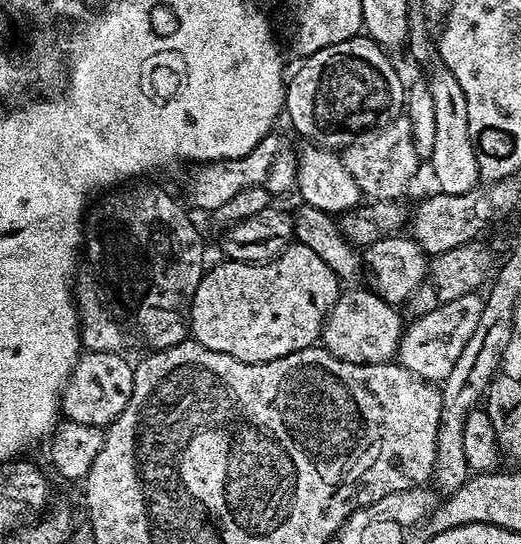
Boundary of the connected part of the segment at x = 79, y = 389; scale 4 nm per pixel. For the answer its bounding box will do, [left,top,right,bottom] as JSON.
[61,351,134,428]

